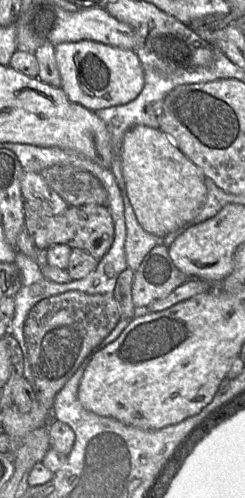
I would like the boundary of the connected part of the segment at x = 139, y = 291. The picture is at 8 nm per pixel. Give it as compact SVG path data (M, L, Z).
M159 240L134 273L133 304L137 309L147 307L191 278L174 265L168 247Z

